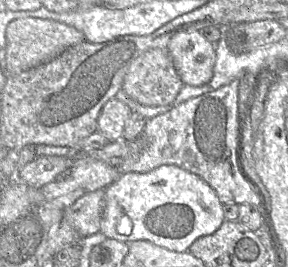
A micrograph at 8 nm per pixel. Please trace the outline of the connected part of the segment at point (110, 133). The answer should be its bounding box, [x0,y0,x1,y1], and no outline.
[97,98,131,142]

